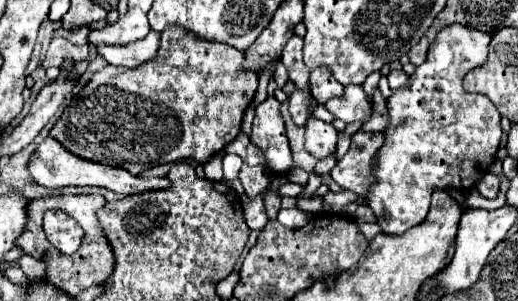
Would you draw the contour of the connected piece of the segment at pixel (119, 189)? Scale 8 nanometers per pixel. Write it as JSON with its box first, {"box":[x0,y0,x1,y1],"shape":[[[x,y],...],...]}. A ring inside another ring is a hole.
{"box":[28,136,168,196],"shape":[[[48,136],[38,148],[36,152],[30,156],[28,162],[28,170],[32,174],[32,178],[46,188],[64,188],[64,186],[102,186],[108,188],[116,194],[128,196],[128,194],[138,194],[144,190],[160,190],[164,186],[168,186],[166,178],[152,178],[152,180],[142,180],[138,176],[132,176],[128,170],[124,168],[112,168],[112,166],[104,166],[100,162],[84,162],[84,158],[76,158],[76,154],[68,154],[68,150],[64,150],[64,146],[60,146],[60,142],[56,142],[56,138]]]}

